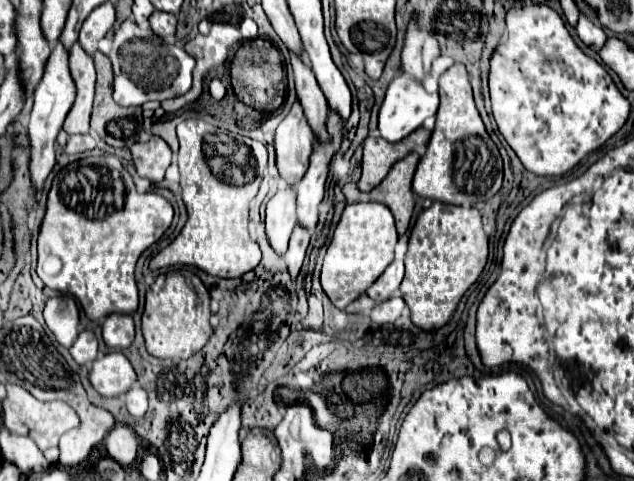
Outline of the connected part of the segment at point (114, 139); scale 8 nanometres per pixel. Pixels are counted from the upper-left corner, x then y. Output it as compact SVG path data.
M103 53L93 55L95 69L97 69L97 89L95 89L95 103L93 103L93 113L91 113L91 129L111 147L131 147L143 127L143 117L141 117L141 107L119 107L111 93L113 93L113 71L111 71L111 61Z

